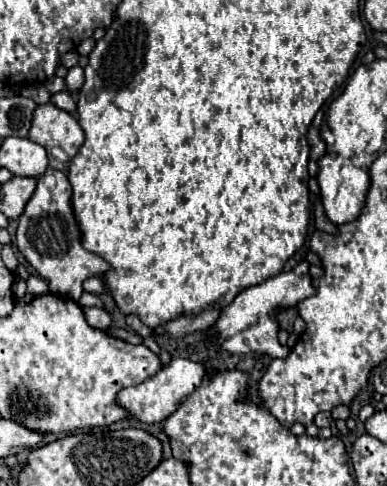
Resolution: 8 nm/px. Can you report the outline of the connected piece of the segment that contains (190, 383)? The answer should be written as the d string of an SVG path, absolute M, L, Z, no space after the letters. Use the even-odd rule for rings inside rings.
M173 357L167 365L163 365L153 377L145 379L139 385L133 387L125 387L117 393L117 405L123 407L129 417L133 421L141 421L141 423L159 423L163 421L169 413L173 413L173 409L177 409L179 401L183 397L187 397L189 393L193 393L199 383L201 377L205 375L205 367L201 363L195 363L191 359L183 359L183 357Z

